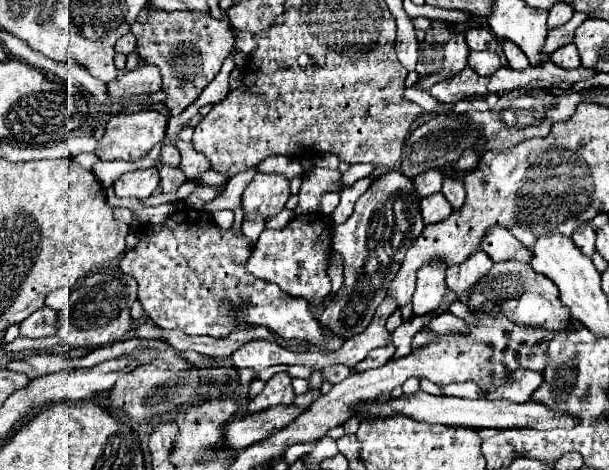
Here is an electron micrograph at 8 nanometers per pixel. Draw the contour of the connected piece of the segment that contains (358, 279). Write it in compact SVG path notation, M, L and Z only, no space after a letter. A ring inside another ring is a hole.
M391 169L373 179L371 187L359 197L347 223L333 225L331 245L333 251L343 255L345 281L321 313L321 325L345 339L365 331L375 309L385 299L387 287L397 275L407 249L421 231L423 221L419 213L419 199L413 193L411 179L407 179L399 169Z

